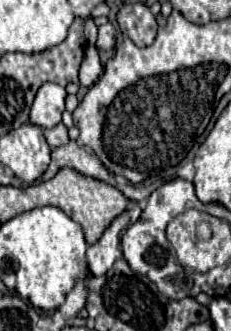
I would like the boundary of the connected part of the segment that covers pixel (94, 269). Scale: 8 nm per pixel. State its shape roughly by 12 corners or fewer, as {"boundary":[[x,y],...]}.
{"boundary":[[138,207],[116,217],[88,247],[88,275],[104,275],[122,257],[122,233],[140,217]]}

